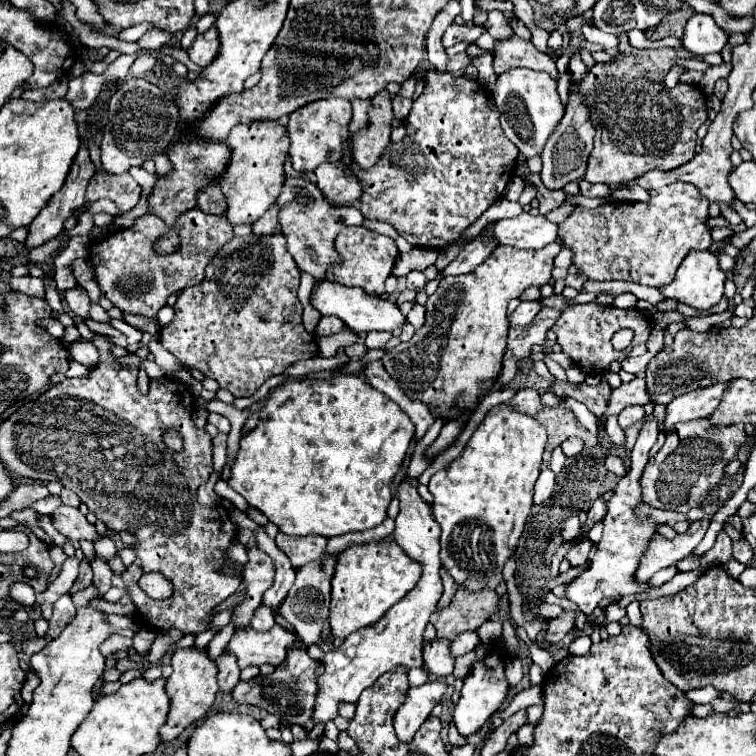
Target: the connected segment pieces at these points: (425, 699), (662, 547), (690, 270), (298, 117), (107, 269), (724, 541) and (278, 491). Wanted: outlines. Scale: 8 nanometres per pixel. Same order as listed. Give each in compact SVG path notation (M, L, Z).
M434 680L418 688L410 688L406 694L406 702L398 708L394 716L396 736L404 742L410 742L414 732L430 716L432 708L442 700L446 690L448 690L448 684L444 680Z
M704 516L702 520L692 522L684 534L678 534L672 540L654 536L652 544L648 544L648 552L644 552L644 556L640 558L640 568L636 570L636 576L640 578L640 582L646 582L658 570L668 568L668 566L676 564L678 560L690 556L692 550L704 538L708 524L710 524L710 520L708 520L708 516Z
M710 250L690 252L680 264L674 280L660 288L660 292L680 304L688 304L696 310L708 310L720 302L724 282L726 274L718 266L718 256Z
M340 98L318 100L306 104L304 108L292 112L288 120L288 134L290 134L290 160L294 170L302 174L314 172L324 162L336 162L342 158L344 140L348 140L348 124L352 120L352 104Z
M192 208L178 218L176 228L180 230L182 244L178 252L168 256L160 256L152 250L156 240L168 230L168 226L164 226L164 222L154 214L138 216L130 228L112 232L104 240L94 240L90 246L90 262L102 296L122 312L154 318L156 312L166 306L166 298L172 292L200 284L210 258L232 238L232 226L226 216L212 216L204 214L200 208Z
M720 532L716 536L714 546L700 558L700 570L706 570L716 562L728 562L730 558L732 558L732 540L728 538L726 532Z
M336 374L332 378L290 378L276 386L258 410L258 424L240 440L238 454L232 464L228 484L260 510L280 532L290 536L338 536L346 532L362 532L384 522L392 500L392 482L398 474L414 424L382 392L374 390L366 380L352 374Z

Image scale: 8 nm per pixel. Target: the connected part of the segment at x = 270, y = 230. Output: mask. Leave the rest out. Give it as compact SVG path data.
M272 204L272 206L266 210L266 214L264 214L260 220L256 220L256 222L252 224L252 232L254 232L256 236L266 236L266 234L280 234L280 224L278 224L278 210L280 210L280 206L278 206L278 204Z

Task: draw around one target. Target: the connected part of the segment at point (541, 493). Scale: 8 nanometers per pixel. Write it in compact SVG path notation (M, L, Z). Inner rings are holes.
M542 470L540 472L540 476L538 476L538 480L536 480L536 486L534 486L534 504L544 504L548 498L550 498L550 494L552 494L552 488L554 488L554 472L552 470Z

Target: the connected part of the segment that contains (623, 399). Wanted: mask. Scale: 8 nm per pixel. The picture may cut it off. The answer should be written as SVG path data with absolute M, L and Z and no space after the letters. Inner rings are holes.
M634 378L632 382L622 384L622 386L612 390L612 396L610 396L606 412L604 416L597 418L597 424L604 426L610 415L618 415L627 406L634 406L634 404L644 406L648 402L652 402L652 398L646 392L644 378Z

